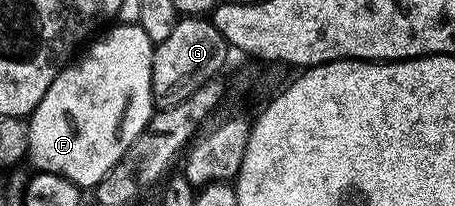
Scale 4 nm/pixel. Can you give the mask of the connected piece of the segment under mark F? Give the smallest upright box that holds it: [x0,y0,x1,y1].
[28,23,156,189]

